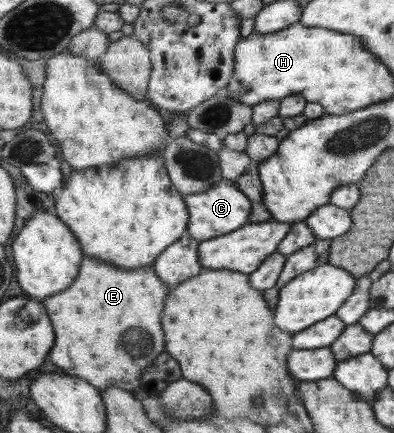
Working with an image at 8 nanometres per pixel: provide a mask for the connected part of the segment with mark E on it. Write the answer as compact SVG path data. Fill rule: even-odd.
M86 257L86 263L82 263L82 275L74 279L74 287L50 295L50 299L44 301L43 307L50 311L50 319L54 319L54 331L58 331L58 343L54 343L54 351L50 351L50 361L63 369L63 373L90 379L94 387L122 387L134 393L144 367L164 351L160 315L169 289L154 269L153 265L146 265L126 271L100 259ZM124 331L123 341L131 339L127 343L130 349L122 349L124 345L120 339ZM149 333L154 335L156 347L153 347Z

